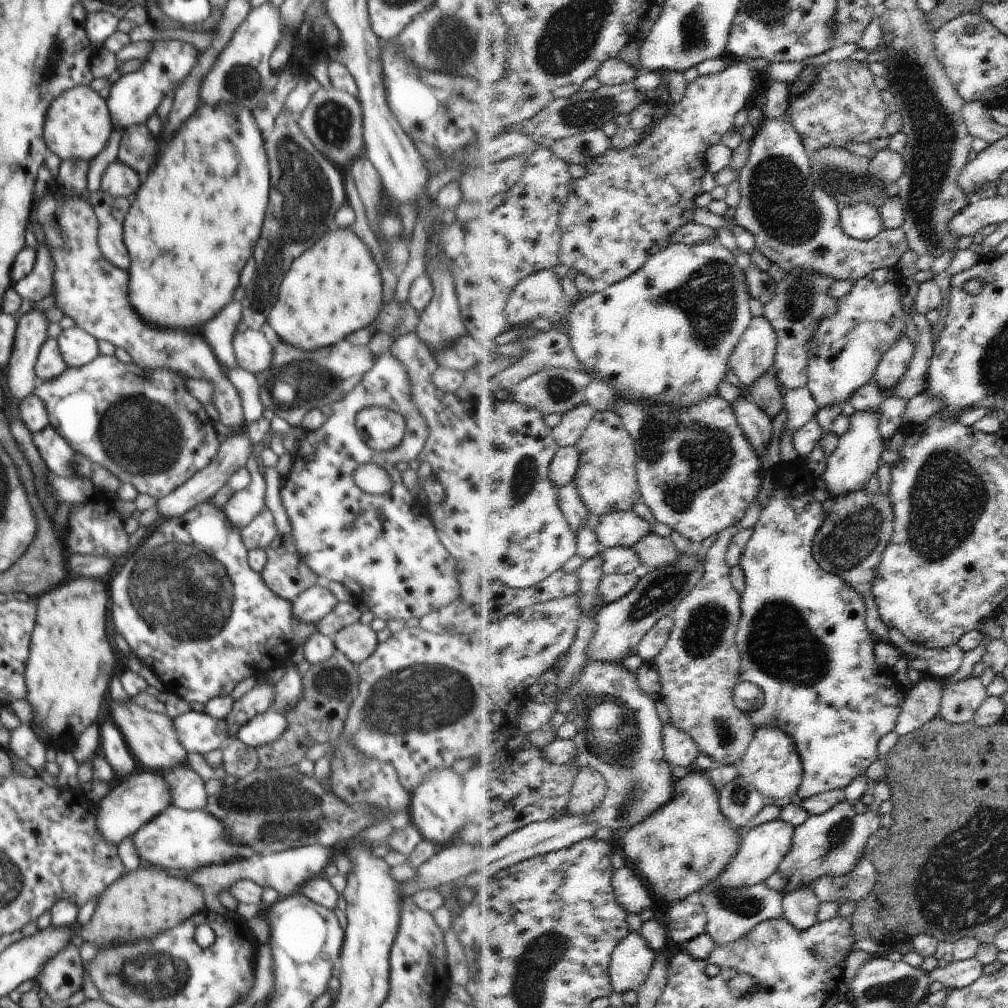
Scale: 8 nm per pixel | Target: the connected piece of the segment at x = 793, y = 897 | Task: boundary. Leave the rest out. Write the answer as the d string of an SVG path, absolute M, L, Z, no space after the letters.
M798 888L784 897L786 918L800 930L810 930L819 923L823 902L812 888Z

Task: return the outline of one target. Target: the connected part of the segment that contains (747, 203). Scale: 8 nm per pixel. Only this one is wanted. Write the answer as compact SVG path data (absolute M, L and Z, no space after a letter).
M780 116L778 118L766 119L765 123L757 128L757 133L751 142L751 154L747 165L740 172L740 177L738 178L742 191L742 202L736 208L737 212L735 215L736 224L742 226L748 232L750 232L756 242L756 252L762 254L768 258L769 261L776 262L776 264L780 264L787 273L792 272L792 270L814 270L816 274L826 274L826 276L832 276L832 278L836 278L836 280L849 280L850 282L858 283L863 278L866 278L868 274L875 273L876 271L884 268L892 268L895 269L896 265L902 258L904 258L904 254L908 252L911 248L910 238L908 238L907 230L904 228L896 228L896 229L885 229L882 234L879 234L876 238L873 238L871 241L861 241L857 238L852 238L852 235L847 233L847 230L844 230L843 225L843 209L844 207L832 194L828 194L828 191L824 190L824 188L820 188L820 186L816 186L813 180L813 170L812 168L812 160L810 156L808 156L808 151L806 145L804 144L802 134L796 130L796 127L792 124L792 118L788 118L787 116Z

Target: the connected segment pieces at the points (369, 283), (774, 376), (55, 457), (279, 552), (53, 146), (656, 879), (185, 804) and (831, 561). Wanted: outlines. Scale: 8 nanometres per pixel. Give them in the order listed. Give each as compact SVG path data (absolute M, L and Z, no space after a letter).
M334 228L292 262L267 323L282 342L312 352L370 327L382 302L382 277L368 246L351 229Z
M777 368L768 371L764 378L760 378L753 386L753 390L749 397L762 410L767 411L768 416L774 420L784 408L786 408L785 395L780 390L781 378Z
M52 425L46 426L44 430L36 432L32 436L42 460L46 463L49 470L59 477L74 477L74 450L62 438Z
M278 535L266 548L268 562L261 575L274 594L292 602L321 579L306 566L291 535Z
M91 85L75 86L64 90L50 104L46 112L43 137L48 151L57 154L62 161L89 160L103 150L112 130L112 118L104 98Z
M692 769L688 776L677 781L676 790L679 793L668 806L664 806L664 810L658 810L640 826L623 833L622 841L630 864L640 870L640 874L656 890L656 894L668 902L681 903L723 876L738 856L748 830L738 831L739 827L724 814L720 804L722 793L716 788L712 778L708 778L707 772Z
M187 763L174 766L161 772L170 788L172 806L184 810L204 811L208 800L205 783L202 777Z
M866 490L852 492L836 501L823 528L815 539L815 557L829 573L840 575L850 586L855 586L867 598L868 628L880 636L880 640L891 640L890 626L880 614L879 602L874 596L876 576L882 564L885 550L891 545L895 533L895 502L892 495L884 492L868 494Z

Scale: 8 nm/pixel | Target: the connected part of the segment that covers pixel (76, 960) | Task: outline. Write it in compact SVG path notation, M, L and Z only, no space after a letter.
M72 943L68 944L44 964L42 972L36 978L40 988L54 1002L64 1002L83 988L86 974L78 949Z

